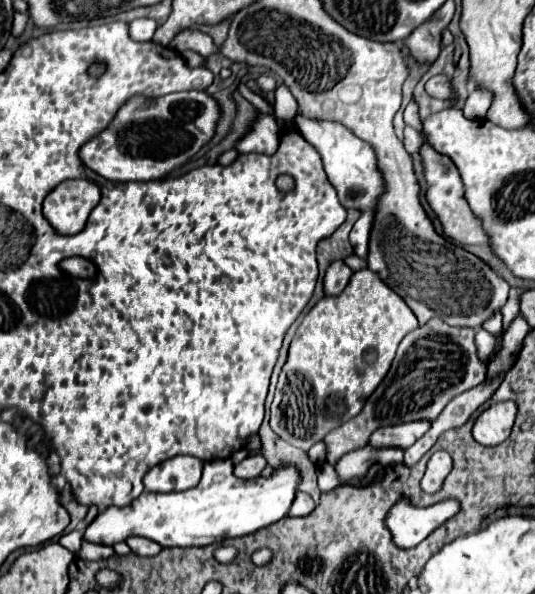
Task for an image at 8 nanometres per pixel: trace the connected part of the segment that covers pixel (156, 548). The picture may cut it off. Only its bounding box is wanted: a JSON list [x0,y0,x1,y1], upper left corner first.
[125,536,163,556]

